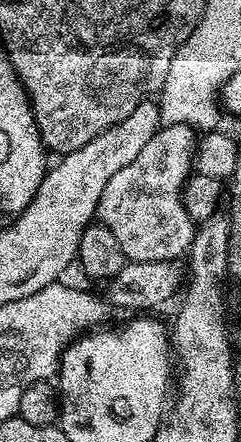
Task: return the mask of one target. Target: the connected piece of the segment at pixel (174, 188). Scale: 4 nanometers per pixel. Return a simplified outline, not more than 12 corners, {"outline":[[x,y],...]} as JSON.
{"outline":[[161,125],[96,212],[127,261],[171,262],[197,223],[193,127]]}

